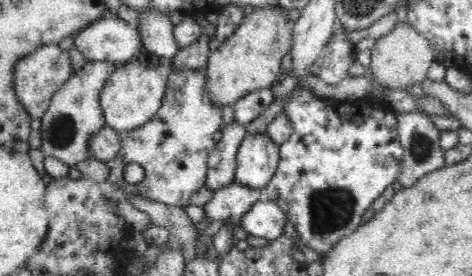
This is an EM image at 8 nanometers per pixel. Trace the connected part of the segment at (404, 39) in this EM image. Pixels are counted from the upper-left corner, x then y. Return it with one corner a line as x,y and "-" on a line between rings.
398,23
388,35
377,39
377,43
371,49
371,55
372,62
369,67
374,80
391,90
401,90
421,84
427,79
428,71
436,61
430,42
406,23

